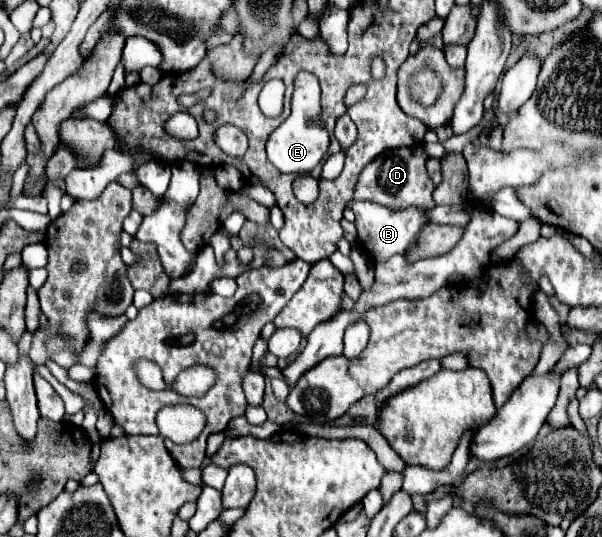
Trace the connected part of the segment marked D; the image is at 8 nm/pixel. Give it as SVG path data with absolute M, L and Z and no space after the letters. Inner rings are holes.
M423 145L417 147L397 147L397 149L387 149L383 151L375 161L371 161L363 173L357 179L353 201L373 201L379 205L385 205L387 209L401 211L411 205L419 205L425 209L433 209L433 181L425 169L429 155Z

